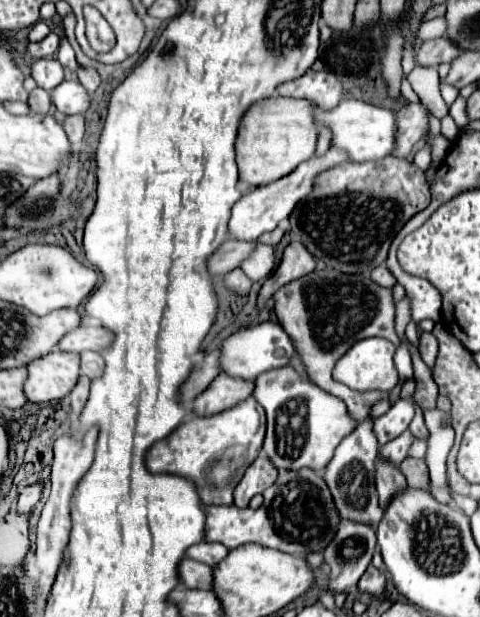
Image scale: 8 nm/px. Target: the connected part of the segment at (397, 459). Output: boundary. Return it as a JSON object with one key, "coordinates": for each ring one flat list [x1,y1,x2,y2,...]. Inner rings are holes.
{"coordinates":[[405,431,397,439,381,445,379,447,379,457,389,459,389,463,393,463,393,465,399,465,407,457,407,449,409,449,411,443,413,443,413,435,409,431]]}

